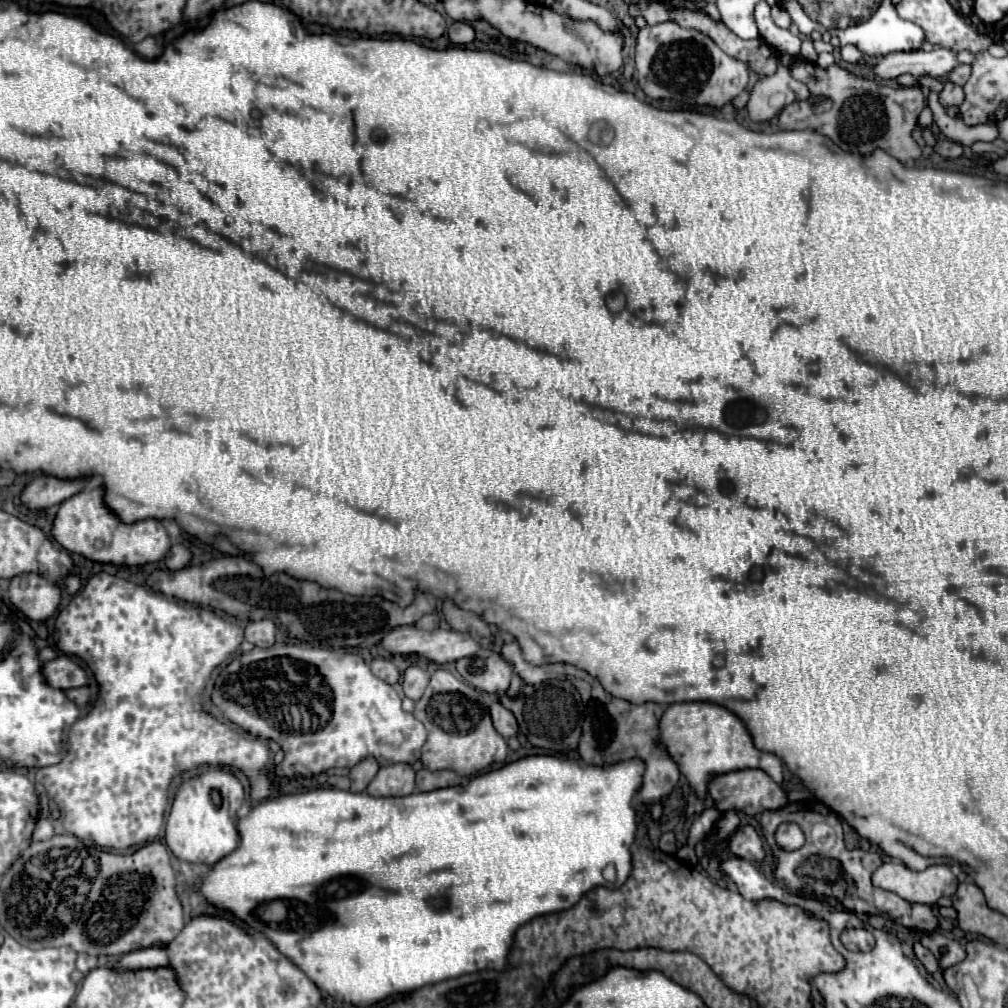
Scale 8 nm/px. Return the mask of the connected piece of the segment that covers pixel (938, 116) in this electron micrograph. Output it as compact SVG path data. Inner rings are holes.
M932 91L928 97L928 107L932 109L934 123L938 129L952 141L960 145L974 145L976 141L994 141L998 137L996 129L992 125L978 125L978 127L966 127L960 117L950 117L946 109L940 105L938 95Z

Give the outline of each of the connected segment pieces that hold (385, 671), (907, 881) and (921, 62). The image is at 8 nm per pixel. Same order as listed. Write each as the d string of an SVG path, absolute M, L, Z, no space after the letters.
M374 657L372 663L370 663L374 675L378 675L382 681L390 683L390 685L396 685L398 679L400 679L400 671L396 669L396 665L390 661L390 659L384 659L384 657Z
M899 860L884 862L872 875L872 883L886 891L900 895L910 903L934 905L942 895L954 895L958 879L950 865L932 865L924 871L912 871Z
M934 47L932 51L910 51L910 53L890 53L882 57L874 67L872 73L880 79L896 79L904 73L914 77L928 75L934 79L944 79L956 67L956 53Z

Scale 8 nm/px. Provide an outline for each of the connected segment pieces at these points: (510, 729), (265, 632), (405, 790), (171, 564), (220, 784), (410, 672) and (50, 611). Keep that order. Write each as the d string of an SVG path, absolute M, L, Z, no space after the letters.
M498 701L490 705L490 717L492 717L492 723L496 727L496 731L504 737L504 739L510 739L518 733L518 723L514 719L514 715L502 707Z
M270 619L250 621L246 625L246 641L250 641L256 647L272 647L274 637L276 637L276 625Z
M394 763L380 767L366 793L374 797L406 797L414 793L414 789L414 769L408 763Z
M176 543L176 545L172 545L170 553L166 555L166 567L174 569L174 571L182 569L182 567L186 567L190 563L190 559L192 559L192 551L188 547Z
M208 769L206 773L180 785L172 811L166 821L166 845L174 857L198 863L214 865L222 857L230 855L238 847L236 811L244 801L242 783L226 769Z
M408 667L404 671L404 679L402 679L402 689L404 695L410 697L412 701L418 701L424 695L424 689L428 687L430 675L426 671L422 671L420 667Z
M20 573L10 581L10 601L34 621L44 621L54 615L60 605L62 591L58 583L48 581L38 573Z

